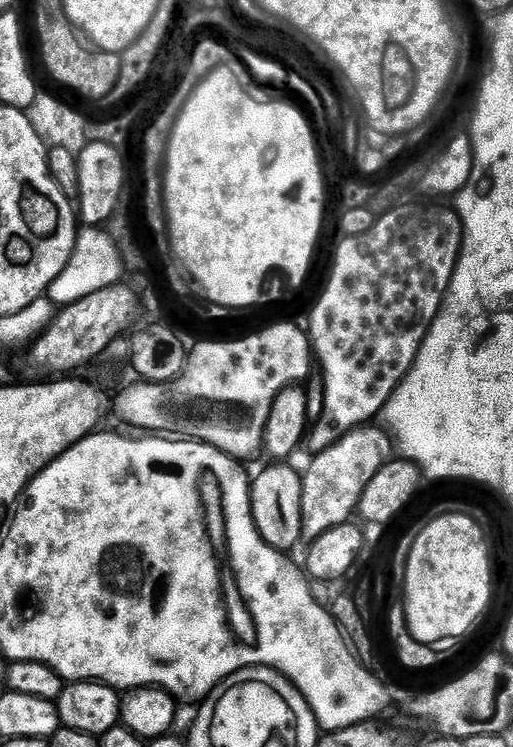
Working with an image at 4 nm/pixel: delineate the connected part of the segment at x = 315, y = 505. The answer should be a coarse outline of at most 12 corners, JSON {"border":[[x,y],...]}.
{"border":[[374,426],[303,469],[301,541],[347,524],[386,463]]}

